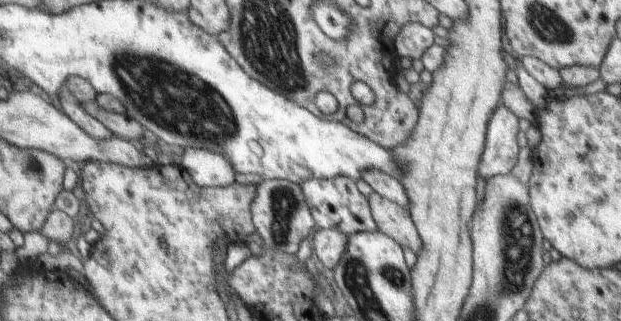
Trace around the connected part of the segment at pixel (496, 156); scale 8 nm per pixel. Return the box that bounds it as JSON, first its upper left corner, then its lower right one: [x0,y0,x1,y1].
[477,104,518,180]

